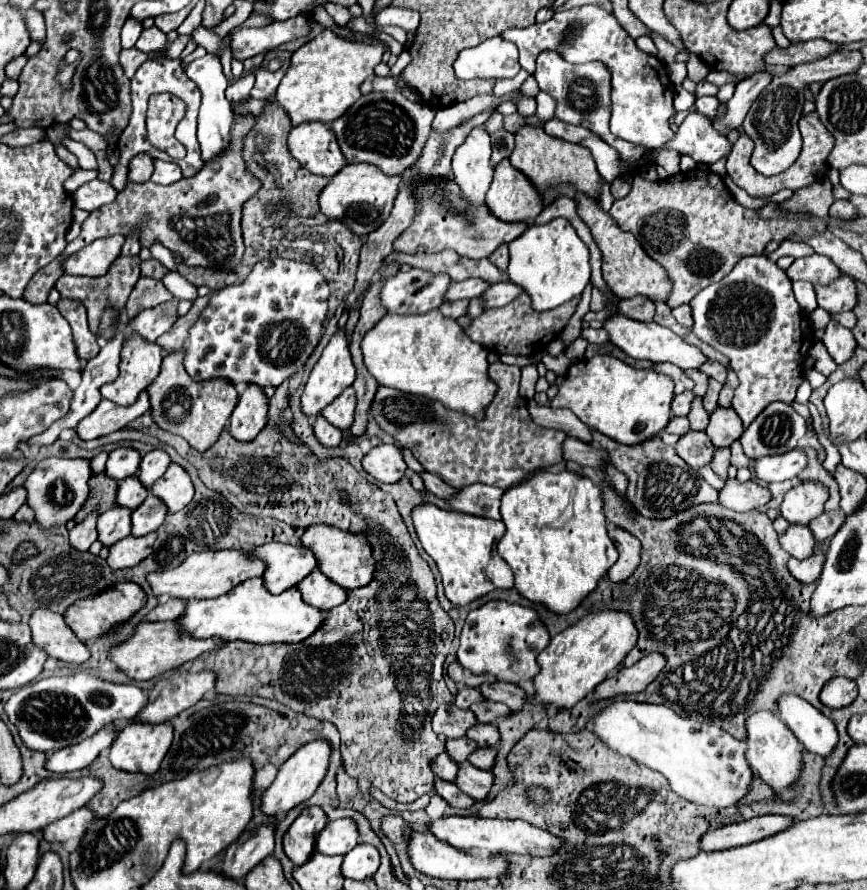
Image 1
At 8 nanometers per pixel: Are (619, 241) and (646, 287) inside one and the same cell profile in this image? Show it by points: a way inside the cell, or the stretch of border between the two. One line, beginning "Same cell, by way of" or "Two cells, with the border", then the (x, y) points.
Same cell, by way of (631, 269)

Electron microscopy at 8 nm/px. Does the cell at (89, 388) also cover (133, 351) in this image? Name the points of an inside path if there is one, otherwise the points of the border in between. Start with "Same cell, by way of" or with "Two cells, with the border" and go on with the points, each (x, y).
Two cells, with the border (103, 399), (100, 392), (101, 387), (113, 383), (119, 376), (121, 351), (123, 350), (126, 338)

